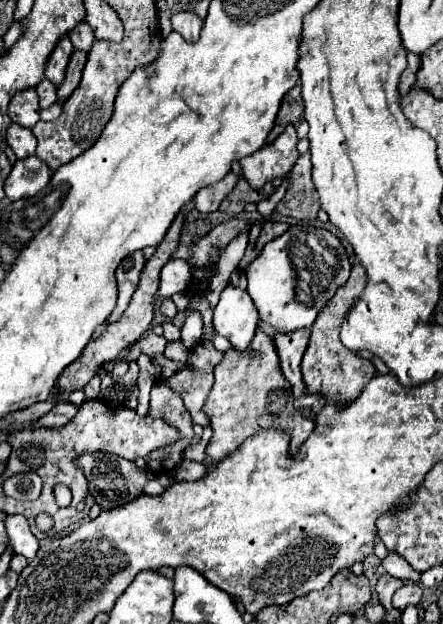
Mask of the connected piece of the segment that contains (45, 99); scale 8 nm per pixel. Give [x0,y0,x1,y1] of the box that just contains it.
[36,79,56,109]

